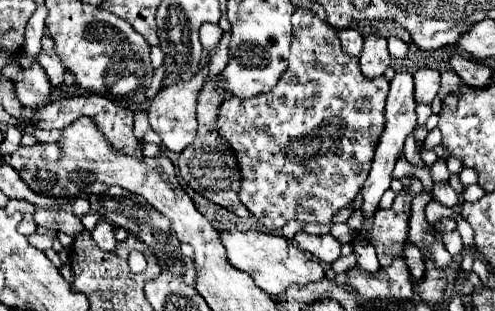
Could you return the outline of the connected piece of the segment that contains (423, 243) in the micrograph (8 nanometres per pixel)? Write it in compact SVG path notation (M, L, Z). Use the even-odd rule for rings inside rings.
M421 193L415 197L411 207L411 221L409 221L409 237L405 245L415 245L423 253L423 261L427 255L435 257L435 265L439 269L447 269L451 265L451 255L445 249L441 235L427 223L425 219L425 205L429 203L429 193Z

